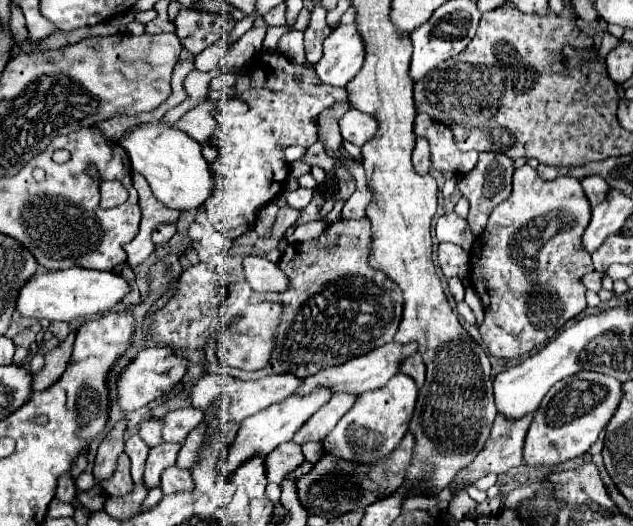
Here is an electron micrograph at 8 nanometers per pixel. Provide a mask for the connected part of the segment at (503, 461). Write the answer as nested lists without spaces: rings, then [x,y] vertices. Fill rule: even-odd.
[[[497,415],[489,441],[475,457],[475,461],[467,469],[457,473],[451,483],[451,493],[455,495],[459,489],[467,489],[487,473],[509,473],[511,469],[519,467],[523,463],[521,443],[525,441],[531,419],[533,415],[523,417],[521,421],[505,421],[505,417]]]

